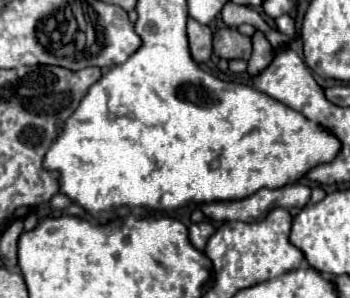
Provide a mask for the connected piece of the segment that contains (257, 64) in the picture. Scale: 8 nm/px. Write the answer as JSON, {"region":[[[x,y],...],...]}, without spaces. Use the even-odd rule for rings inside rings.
{"region":[[[257,31],[253,35],[253,55],[249,59],[249,69],[247,69],[249,75],[261,73],[271,63],[271,57],[273,57],[271,43],[265,39],[265,35],[261,31]]]}

